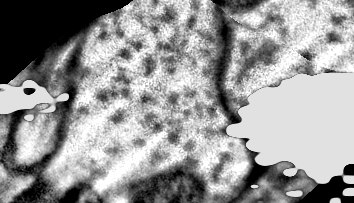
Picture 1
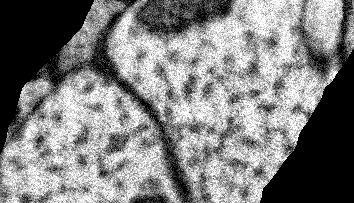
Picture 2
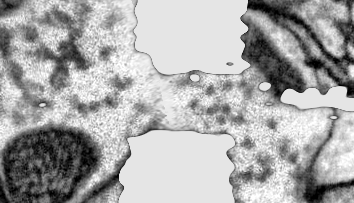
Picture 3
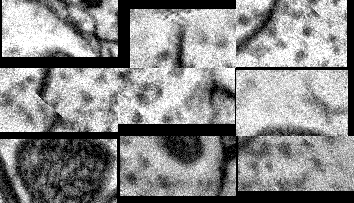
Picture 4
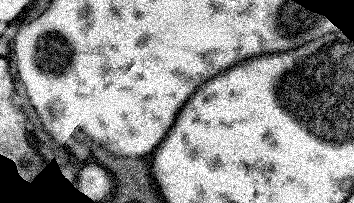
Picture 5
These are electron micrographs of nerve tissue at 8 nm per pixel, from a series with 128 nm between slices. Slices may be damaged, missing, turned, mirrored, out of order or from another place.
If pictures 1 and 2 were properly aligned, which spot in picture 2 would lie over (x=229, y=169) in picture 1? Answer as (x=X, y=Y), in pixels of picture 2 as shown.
(x=123, y=55)

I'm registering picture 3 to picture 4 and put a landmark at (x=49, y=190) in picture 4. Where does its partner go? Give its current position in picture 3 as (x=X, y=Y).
(x=37, y=190)

